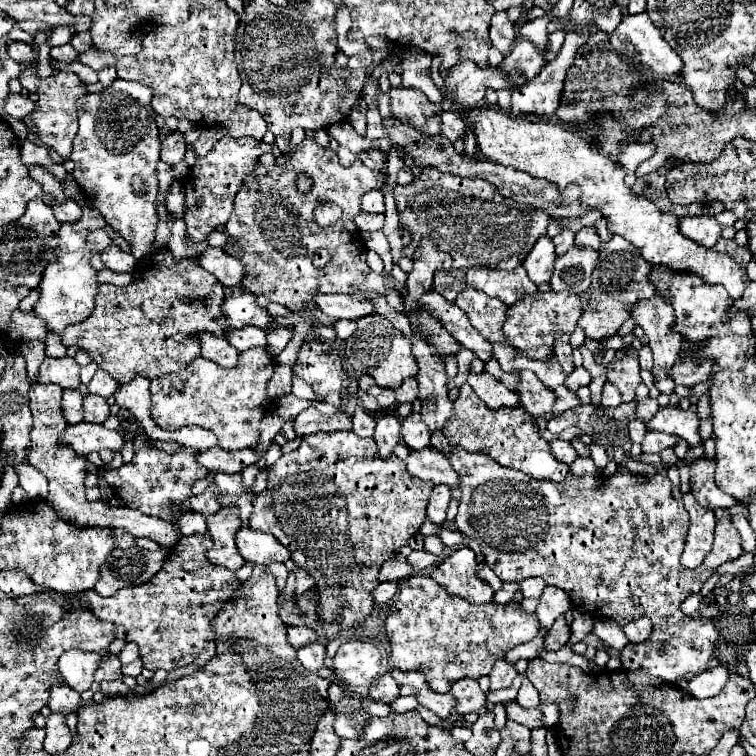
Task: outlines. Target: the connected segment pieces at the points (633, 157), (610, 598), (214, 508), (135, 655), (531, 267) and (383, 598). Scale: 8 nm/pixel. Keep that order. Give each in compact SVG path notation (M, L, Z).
M629 143L621 155L617 157L617 161L627 169L627 177L625 177L625 183L627 185L633 185L635 183L635 169L647 161L653 153L655 153L657 145L651 145L651 143Z
M461 447L453 449L451 465L461 481L459 513L455 517L457 529L465 537L477 539L481 551L485 553L485 561L503 583L521 583L527 577L545 577L547 583L561 587L569 595L573 607L583 609L597 619L613 619L621 627L639 617L649 617L653 621L649 641L629 643L621 649L621 663L627 671L647 669L649 675L673 683L677 679L691 681L707 669L719 633L711 619L687 617L681 613L679 605L689 595L699 593L703 583L721 563L735 561L743 555L739 531L729 519L717 521L713 549L701 567L685 569L679 559L685 547L689 515L683 503L671 497L671 481L663 475L643 477L631 473L627 467L619 467L619 471L611 477L589 473L575 477L569 473L565 481L549 483L533 479L517 469L501 467L485 453L469 453Z
M211 483L205 493L197 495L197 497L189 497L189 501L183 501L181 505L173 505L173 511L177 511L177 509L193 509L193 511L201 513L203 517L209 517L209 515L217 513L221 509L221 505L215 497L215 485Z
M127 643L127 645L123 647L123 651L119 653L119 659L121 659L121 663L123 663L123 665L127 665L127 663L131 663L131 661L139 659L139 649L137 649L137 645Z
M541 237L535 247L527 253L523 267L529 275L529 279L539 285L551 279L553 275L553 261L555 261L555 247L549 237Z
M387 581L387 583L379 583L375 589L373 589L373 601L377 605L383 605L387 601L393 599L393 595L397 593L397 585L399 581Z

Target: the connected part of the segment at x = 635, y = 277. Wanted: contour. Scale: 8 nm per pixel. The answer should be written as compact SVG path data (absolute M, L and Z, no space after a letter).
M613 235L613 239L605 245L605 249L599 251L599 263L593 271L593 281L587 291L583 291L581 303L583 303L583 315L579 317L579 327L585 331L589 339L607 339L617 333L617 329L629 319L629 307L635 305L641 299L653 297L655 287L649 281L651 265L641 257L639 249L625 241L619 235Z

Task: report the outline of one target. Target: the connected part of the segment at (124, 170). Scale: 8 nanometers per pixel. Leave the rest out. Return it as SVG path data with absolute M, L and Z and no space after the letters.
M115 79L99 93L85 93L85 97L77 101L79 131L73 139L71 153L71 161L75 163L73 175L89 203L131 243L137 259L151 253L159 221L155 201L161 141L151 95L153 91L147 85L125 79Z

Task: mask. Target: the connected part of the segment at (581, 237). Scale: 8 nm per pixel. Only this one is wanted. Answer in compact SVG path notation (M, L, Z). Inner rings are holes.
M583 227L581 231L575 233L575 247L599 249L601 247L601 239L599 239L599 235L597 235L597 231L593 227Z

